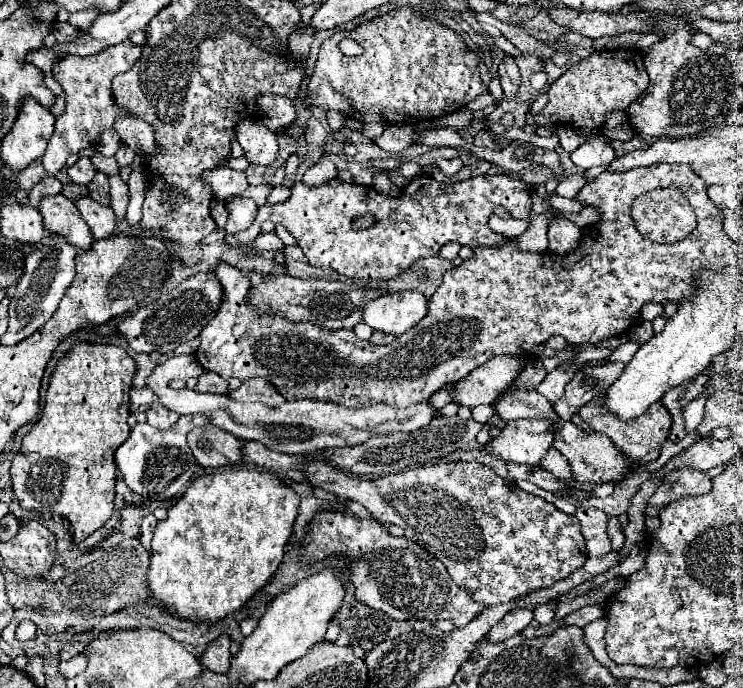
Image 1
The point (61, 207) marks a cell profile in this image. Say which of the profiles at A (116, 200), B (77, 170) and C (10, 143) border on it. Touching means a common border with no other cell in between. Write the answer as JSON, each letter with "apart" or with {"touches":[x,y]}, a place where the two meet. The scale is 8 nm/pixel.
{"A":"apart","B":"apart","C":"apart"}

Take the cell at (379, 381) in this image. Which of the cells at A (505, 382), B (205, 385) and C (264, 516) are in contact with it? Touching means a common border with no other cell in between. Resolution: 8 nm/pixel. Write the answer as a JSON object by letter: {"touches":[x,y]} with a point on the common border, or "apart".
{"A":{"touches":[492,358]},"B":{"touches":[216,373]},"C":"apart"}

